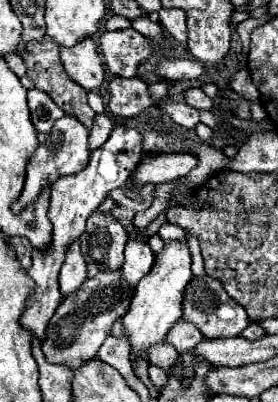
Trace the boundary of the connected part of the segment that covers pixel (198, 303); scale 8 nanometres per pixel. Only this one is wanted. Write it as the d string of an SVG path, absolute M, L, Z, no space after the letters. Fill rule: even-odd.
M206 275L206 277L196 277L194 281L188 283L186 293L184 293L184 303L182 303L182 307L184 307L184 319L186 319L186 321L192 321L192 323L202 331L202 335L204 335L206 339L238 337L238 335L244 331L244 327L250 323L244 307L240 307L240 305L224 291L224 287L220 285L220 281L208 277L208 275ZM226 303L230 303L230 307L232 307L234 313L236 313L234 319L230 319L230 321L222 321L222 319L216 315L218 305L226 305Z

